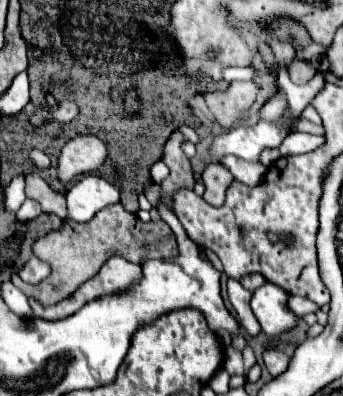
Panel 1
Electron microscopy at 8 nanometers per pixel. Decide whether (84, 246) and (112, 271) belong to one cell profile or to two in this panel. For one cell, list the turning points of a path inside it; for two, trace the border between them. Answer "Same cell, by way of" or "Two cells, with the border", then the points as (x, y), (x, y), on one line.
Two cells, with the border (91, 279), (97, 275), (97, 272), (104, 266), (104, 263), (108, 262), (110, 257), (122, 256), (129, 261)

